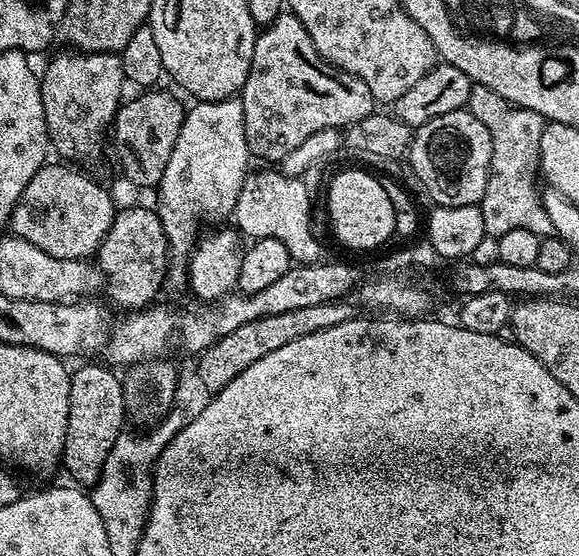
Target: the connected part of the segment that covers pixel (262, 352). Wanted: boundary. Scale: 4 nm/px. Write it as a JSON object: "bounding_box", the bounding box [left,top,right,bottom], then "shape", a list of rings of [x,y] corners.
{"bounding_box":[196,301,357,395],"shape":[[[323,301],[314,307],[298,307],[290,311],[282,311],[280,315],[266,315],[262,319],[254,319],[254,323],[242,323],[230,335],[222,335],[222,339],[213,342],[199,354],[200,362],[196,365],[196,373],[200,376],[200,385],[215,395],[225,389],[236,376],[250,363],[258,363],[270,351],[278,351],[278,347],[286,347],[286,343],[294,343],[294,339],[302,339],[302,335],[314,335],[314,331],[322,331],[326,327],[334,327],[343,321],[351,321],[357,316],[355,304],[347,305],[348,301]]]}

